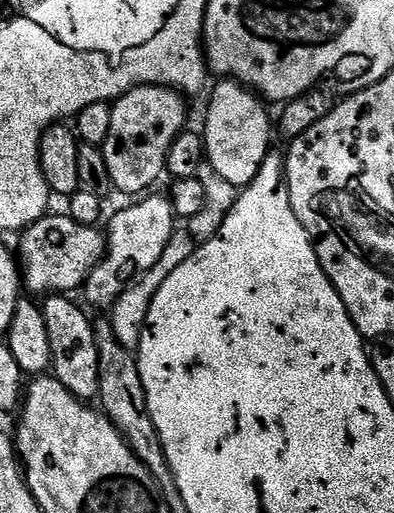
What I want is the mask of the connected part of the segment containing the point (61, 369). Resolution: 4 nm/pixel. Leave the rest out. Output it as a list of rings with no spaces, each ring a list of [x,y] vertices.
[[[49,295],[44,298],[41,305],[43,320],[47,323],[47,336],[51,339],[51,366],[52,376],[67,387],[81,401],[92,402],[99,394],[99,351],[97,350],[97,340],[93,334],[93,321],[79,306],[65,295]]]

